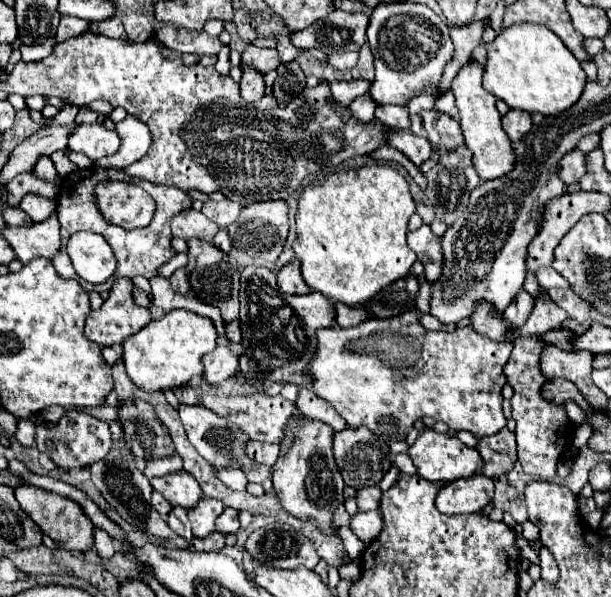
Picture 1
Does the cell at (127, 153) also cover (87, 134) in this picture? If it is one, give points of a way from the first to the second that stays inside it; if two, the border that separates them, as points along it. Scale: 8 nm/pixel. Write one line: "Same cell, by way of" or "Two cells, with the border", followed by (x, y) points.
Two cells, with the border (96, 164), (97, 160), (101, 158), (114, 156), (120, 148), (120, 138), (115, 130)

